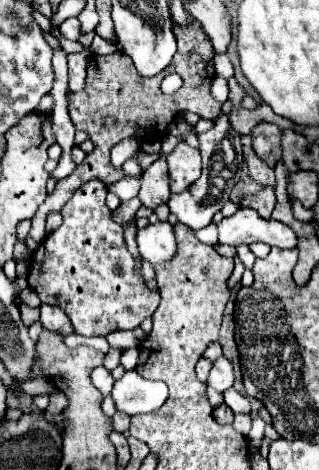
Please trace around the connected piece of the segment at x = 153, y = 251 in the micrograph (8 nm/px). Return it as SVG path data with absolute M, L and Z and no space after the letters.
M155 222L143 230L137 230L137 244L141 258L153 266L171 260L177 252L173 226L169 222Z

